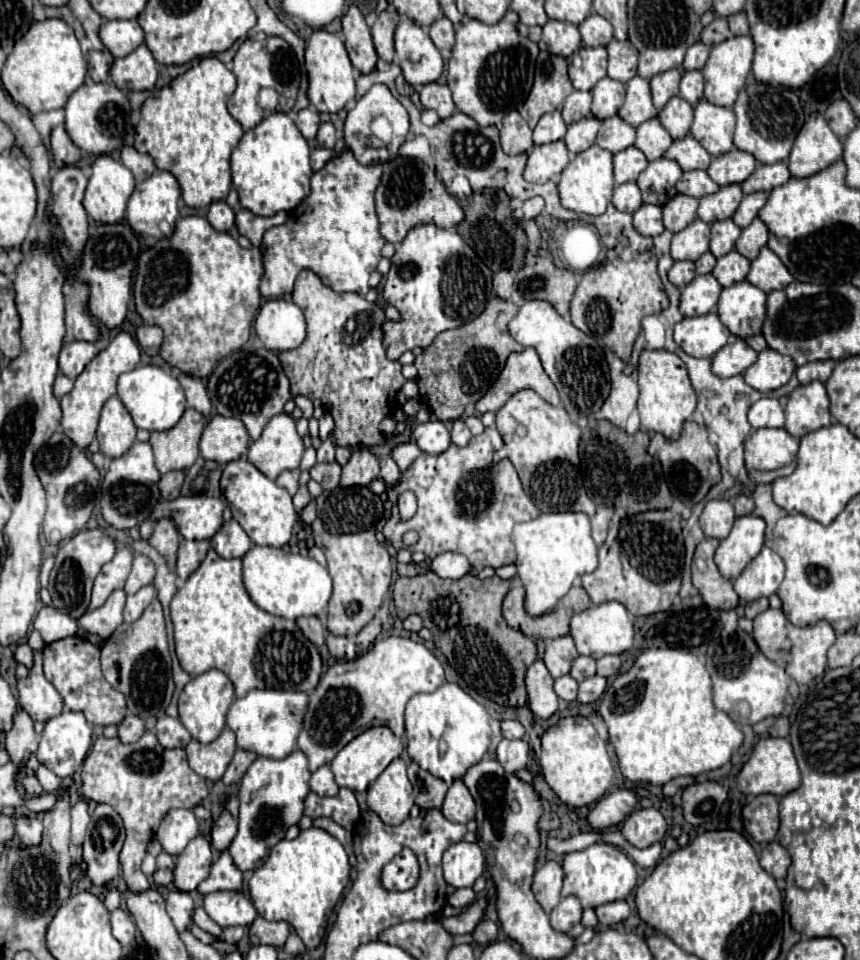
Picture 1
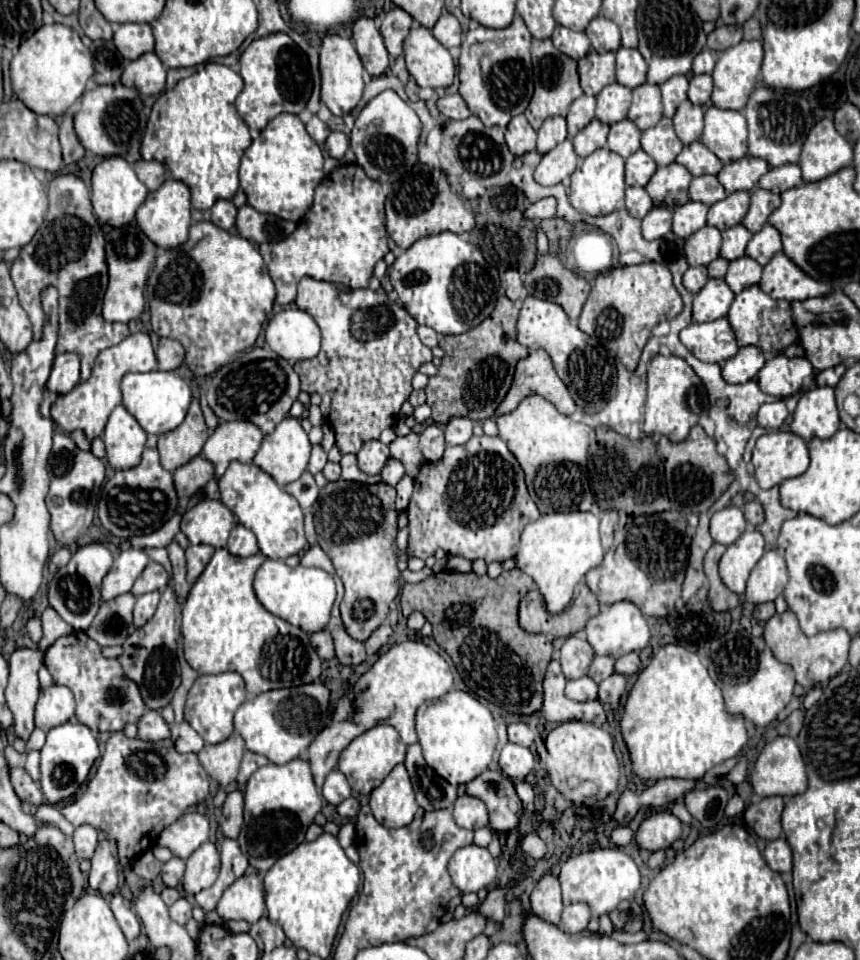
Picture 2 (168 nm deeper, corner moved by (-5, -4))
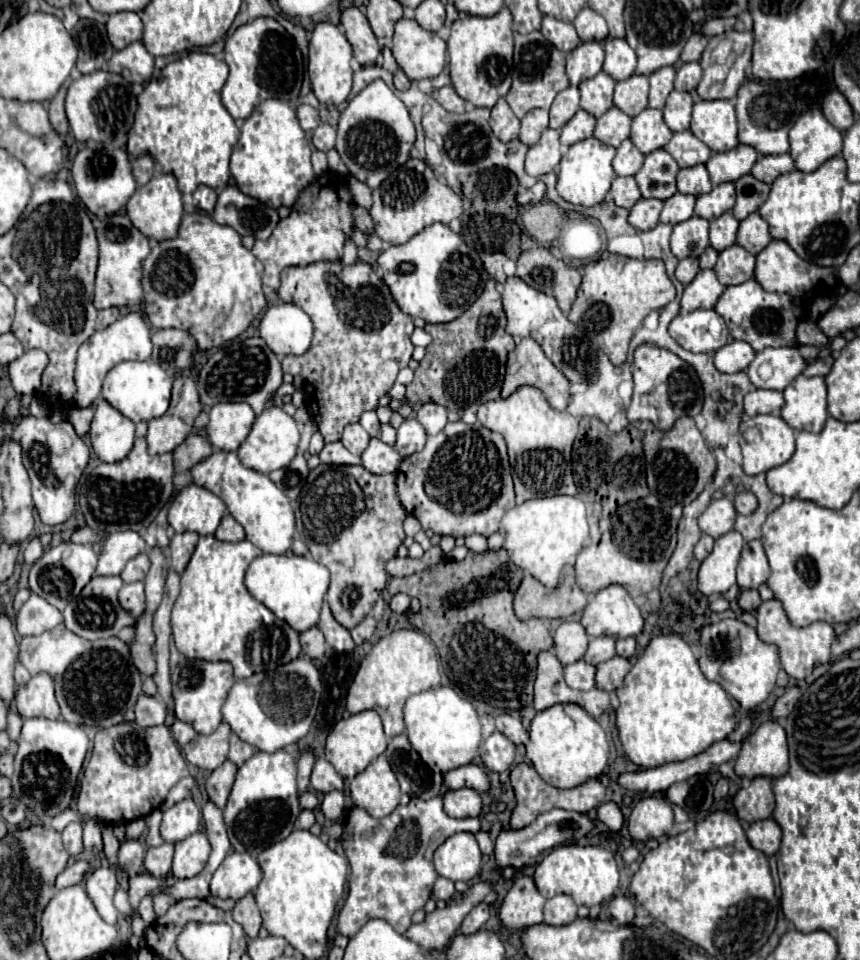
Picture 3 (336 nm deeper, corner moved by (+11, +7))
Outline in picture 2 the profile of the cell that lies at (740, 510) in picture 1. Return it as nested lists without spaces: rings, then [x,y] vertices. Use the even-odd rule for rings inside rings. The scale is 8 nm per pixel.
[[[750,501],[750,503],[746,503],[744,505],[744,517],[746,517],[746,521],[748,523],[752,523],[754,527],[756,525],[760,525],[762,521],[764,521],[764,509],[762,509],[762,505],[760,505],[760,501]]]

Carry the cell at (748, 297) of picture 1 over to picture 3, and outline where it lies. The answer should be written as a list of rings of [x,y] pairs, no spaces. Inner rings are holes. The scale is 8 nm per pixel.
[[[754,278],[746,280],[744,284],[726,286],[714,310],[724,318],[732,338],[748,342],[756,352],[768,346],[794,346],[796,344],[794,332],[800,318],[804,316],[804,308],[800,306],[800,300],[794,302],[794,298],[788,294],[766,292]]]

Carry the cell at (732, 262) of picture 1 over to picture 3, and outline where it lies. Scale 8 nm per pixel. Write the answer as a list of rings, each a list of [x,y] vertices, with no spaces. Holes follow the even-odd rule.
[[[734,244],[718,254],[714,272],[724,286],[732,286],[746,282],[754,276],[754,262],[756,258],[752,254],[748,254],[742,246]]]

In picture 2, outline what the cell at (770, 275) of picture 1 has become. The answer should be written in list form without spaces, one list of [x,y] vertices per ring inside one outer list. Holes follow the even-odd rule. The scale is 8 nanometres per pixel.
[[[782,251],[772,257],[764,267],[760,289],[772,299],[786,301],[804,301],[810,297],[824,297],[834,291],[832,285],[816,281],[806,275],[794,261],[790,261]]]

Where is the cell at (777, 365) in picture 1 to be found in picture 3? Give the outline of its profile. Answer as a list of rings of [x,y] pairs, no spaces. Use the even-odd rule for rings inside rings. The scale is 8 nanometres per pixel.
[[[764,348],[748,366],[748,378],[756,388],[784,390],[806,368],[798,348]]]

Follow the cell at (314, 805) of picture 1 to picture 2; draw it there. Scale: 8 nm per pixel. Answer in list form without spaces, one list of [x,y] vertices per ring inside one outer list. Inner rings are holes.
[[[348,797],[344,803],[340,803],[338,805],[338,815],[342,815],[342,817],[356,817],[358,815],[358,809],[360,809],[360,805],[358,805],[358,801],[354,799],[354,797]]]

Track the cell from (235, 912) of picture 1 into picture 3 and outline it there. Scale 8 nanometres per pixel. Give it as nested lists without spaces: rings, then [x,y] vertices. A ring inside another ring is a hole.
[[[230,852],[220,868],[214,872],[210,882],[210,894],[222,900],[240,900],[254,892],[262,880],[262,870],[258,862],[248,854]]]

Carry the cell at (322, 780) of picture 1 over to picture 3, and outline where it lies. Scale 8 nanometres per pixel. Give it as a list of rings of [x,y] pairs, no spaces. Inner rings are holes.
[[[318,758],[312,770],[312,778],[310,778],[310,786],[312,790],[320,792],[320,794],[328,794],[332,790],[342,790],[344,780],[342,776],[336,774],[336,770],[332,768],[332,764],[324,758]]]

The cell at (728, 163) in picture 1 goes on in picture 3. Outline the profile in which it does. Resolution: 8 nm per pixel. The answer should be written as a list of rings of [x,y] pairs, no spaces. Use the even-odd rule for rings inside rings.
[[[738,144],[728,152],[712,154],[706,168],[710,172],[712,184],[718,186],[722,182],[736,182],[740,176],[748,174],[756,160],[758,160],[758,152],[754,148]]]

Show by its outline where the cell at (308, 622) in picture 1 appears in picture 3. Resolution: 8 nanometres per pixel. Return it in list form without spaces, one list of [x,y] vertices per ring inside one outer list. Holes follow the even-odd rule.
[[[316,626],[300,632],[300,644],[302,644],[302,650],[306,656],[310,656],[310,658],[322,658],[324,656],[326,642],[324,642],[322,632]]]

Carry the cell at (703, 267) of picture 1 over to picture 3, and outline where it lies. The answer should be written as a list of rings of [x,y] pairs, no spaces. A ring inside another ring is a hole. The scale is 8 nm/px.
[[[708,246],[702,254],[700,254],[700,268],[714,268],[714,264],[716,264],[716,256],[718,256],[718,252],[712,248],[712,246]]]

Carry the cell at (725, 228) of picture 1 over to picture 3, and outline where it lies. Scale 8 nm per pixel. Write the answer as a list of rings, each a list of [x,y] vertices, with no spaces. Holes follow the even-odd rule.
[[[726,212],[718,216],[716,220],[710,222],[710,246],[716,248],[718,252],[732,246],[736,242],[736,230],[738,230],[738,220]]]

